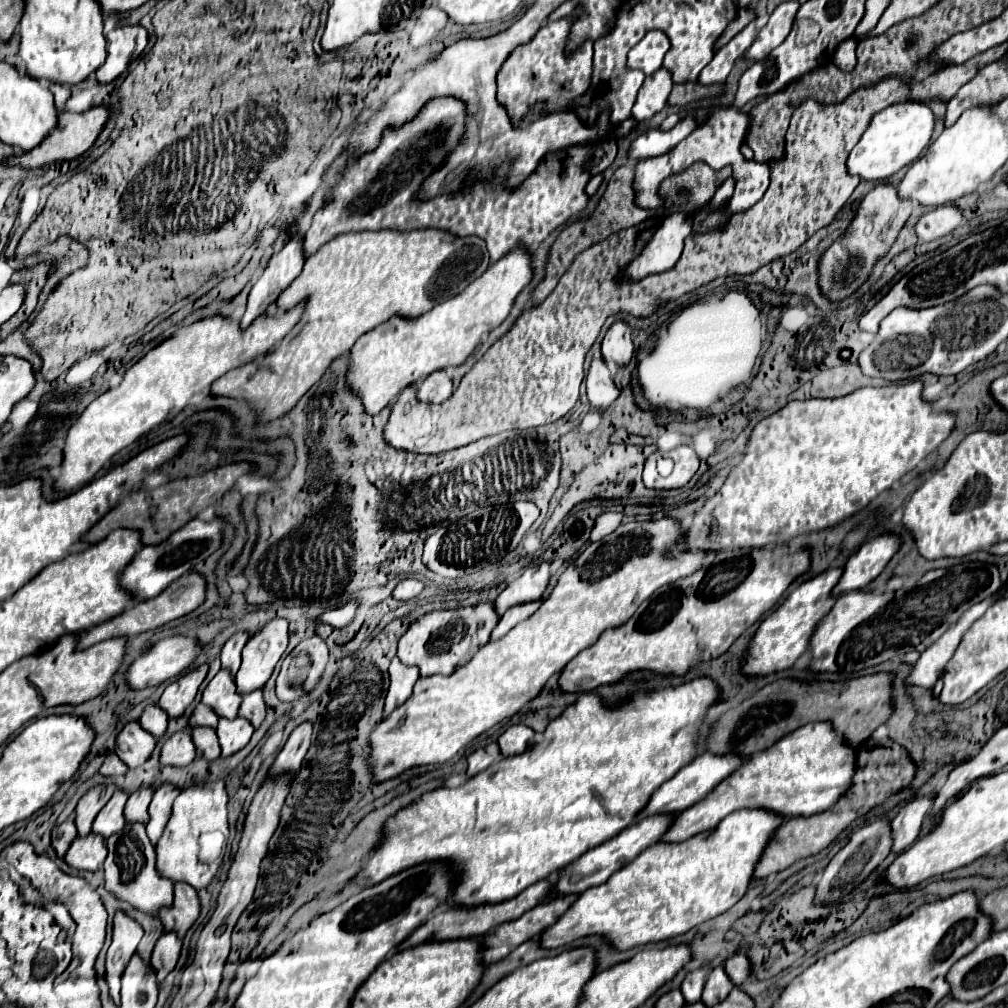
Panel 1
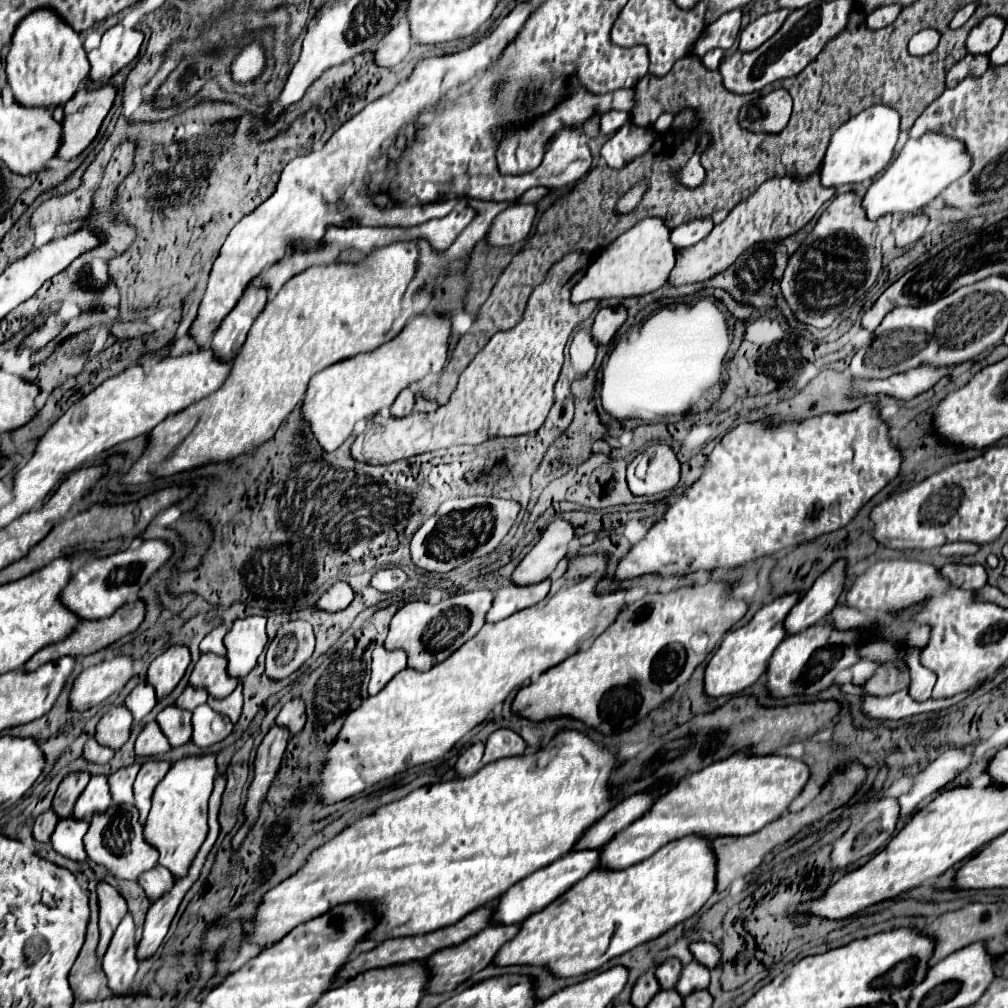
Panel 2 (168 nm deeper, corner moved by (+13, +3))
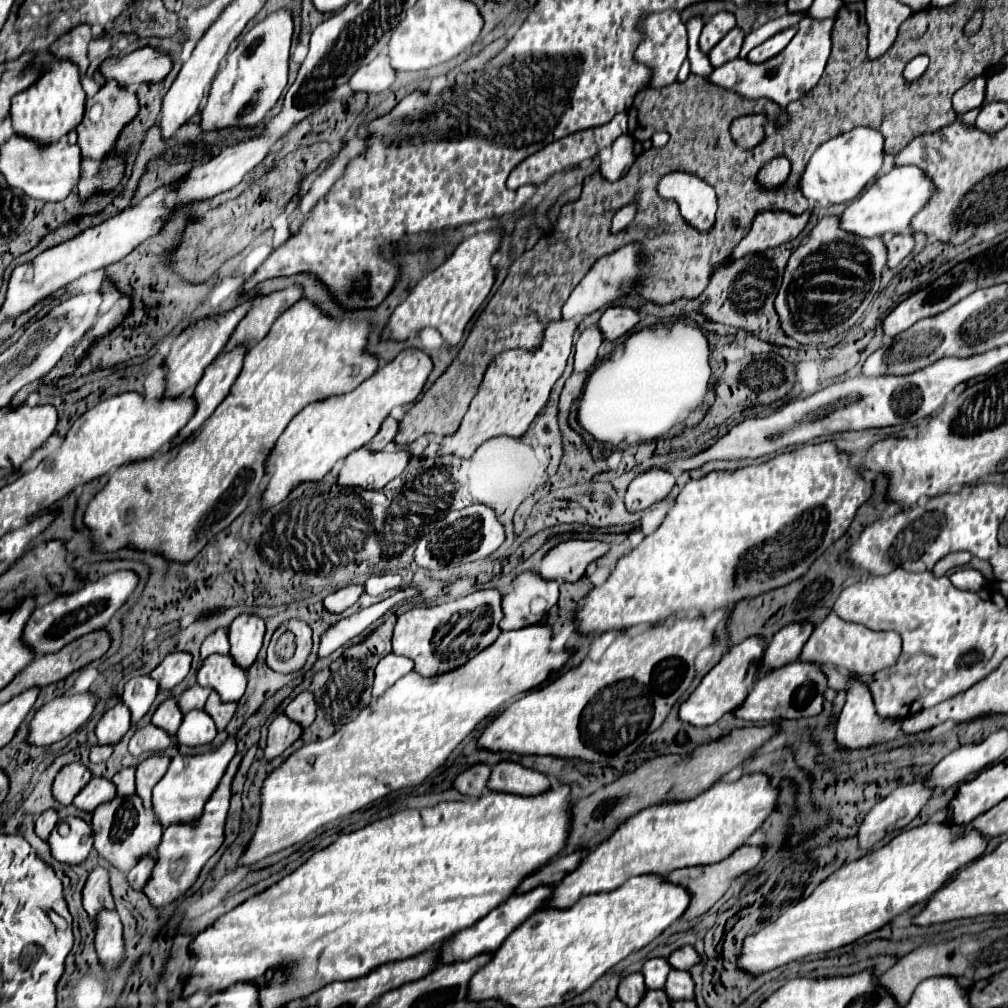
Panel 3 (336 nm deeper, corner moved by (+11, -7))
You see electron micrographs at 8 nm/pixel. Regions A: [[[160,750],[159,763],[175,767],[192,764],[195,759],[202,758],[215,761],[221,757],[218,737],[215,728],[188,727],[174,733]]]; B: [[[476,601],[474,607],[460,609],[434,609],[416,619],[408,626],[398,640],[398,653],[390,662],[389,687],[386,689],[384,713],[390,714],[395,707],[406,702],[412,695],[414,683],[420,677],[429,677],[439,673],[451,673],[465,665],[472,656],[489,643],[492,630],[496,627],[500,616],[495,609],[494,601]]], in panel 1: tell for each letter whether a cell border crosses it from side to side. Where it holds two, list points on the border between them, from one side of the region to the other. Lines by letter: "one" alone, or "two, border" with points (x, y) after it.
A: two, border (188, 728), (193, 743), (197, 758)
B: two, border (397, 655), (402, 662), (415, 665), (420, 676)

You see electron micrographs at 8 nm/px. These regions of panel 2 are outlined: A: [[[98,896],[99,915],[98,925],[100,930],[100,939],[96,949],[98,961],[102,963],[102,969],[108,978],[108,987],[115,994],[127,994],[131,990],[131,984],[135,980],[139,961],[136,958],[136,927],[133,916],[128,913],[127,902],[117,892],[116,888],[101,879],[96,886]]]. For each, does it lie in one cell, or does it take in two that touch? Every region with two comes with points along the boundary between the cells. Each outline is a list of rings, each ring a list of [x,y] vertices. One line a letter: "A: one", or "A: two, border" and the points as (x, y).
A: two, border (128, 913), (118, 923), (112, 933), (101, 961)

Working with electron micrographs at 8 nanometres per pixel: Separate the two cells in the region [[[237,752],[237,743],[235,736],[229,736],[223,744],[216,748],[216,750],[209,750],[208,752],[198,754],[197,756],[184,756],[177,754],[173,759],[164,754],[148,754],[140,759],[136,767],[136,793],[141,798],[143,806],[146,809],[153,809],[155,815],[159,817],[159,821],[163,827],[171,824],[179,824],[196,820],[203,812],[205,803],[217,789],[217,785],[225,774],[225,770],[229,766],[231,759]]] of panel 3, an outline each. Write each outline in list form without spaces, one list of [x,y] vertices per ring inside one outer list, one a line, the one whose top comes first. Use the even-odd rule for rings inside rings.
[[[229,736],[216,750],[184,756],[177,754],[171,762],[163,778],[157,782],[152,791],[152,809],[163,827],[196,820],[203,812],[205,803],[217,789],[217,785],[225,774],[231,759],[237,752],[235,736]]]
[[[148,754],[136,767],[136,793],[146,809],[152,809],[152,791],[168,770],[171,758],[164,754]]]

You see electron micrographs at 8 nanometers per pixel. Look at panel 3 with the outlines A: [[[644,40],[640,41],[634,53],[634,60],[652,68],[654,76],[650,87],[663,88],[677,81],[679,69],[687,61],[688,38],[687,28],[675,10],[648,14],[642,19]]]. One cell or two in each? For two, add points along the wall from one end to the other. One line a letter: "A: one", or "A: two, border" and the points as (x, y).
A: one

